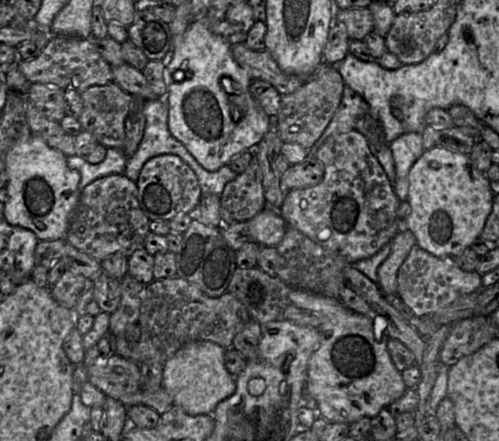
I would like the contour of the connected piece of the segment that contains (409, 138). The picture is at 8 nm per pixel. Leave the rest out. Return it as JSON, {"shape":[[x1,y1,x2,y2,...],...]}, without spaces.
{"shape":[[405,132,388,145,393,154,396,170,394,193,399,200,407,201,410,169,425,151,421,133]]}

